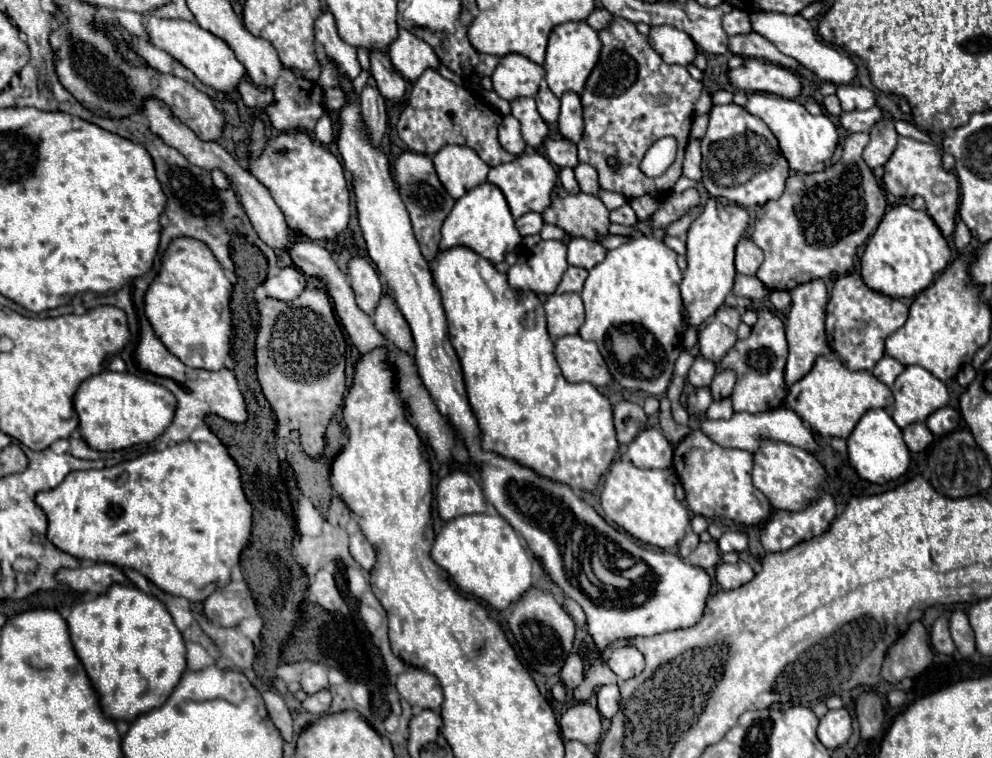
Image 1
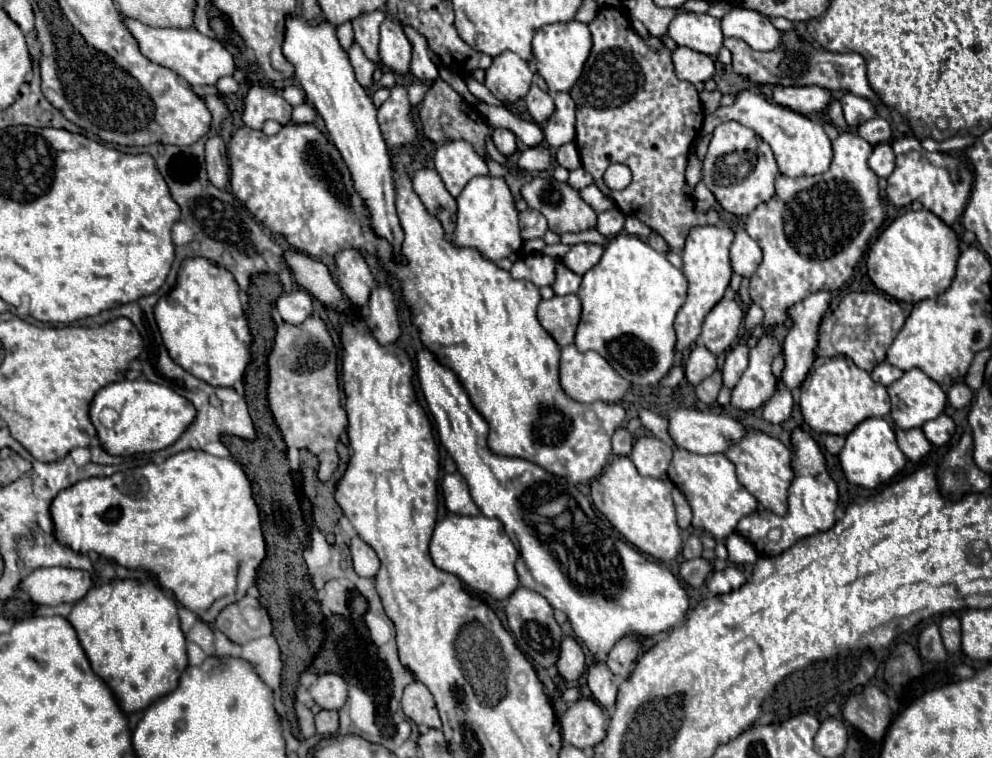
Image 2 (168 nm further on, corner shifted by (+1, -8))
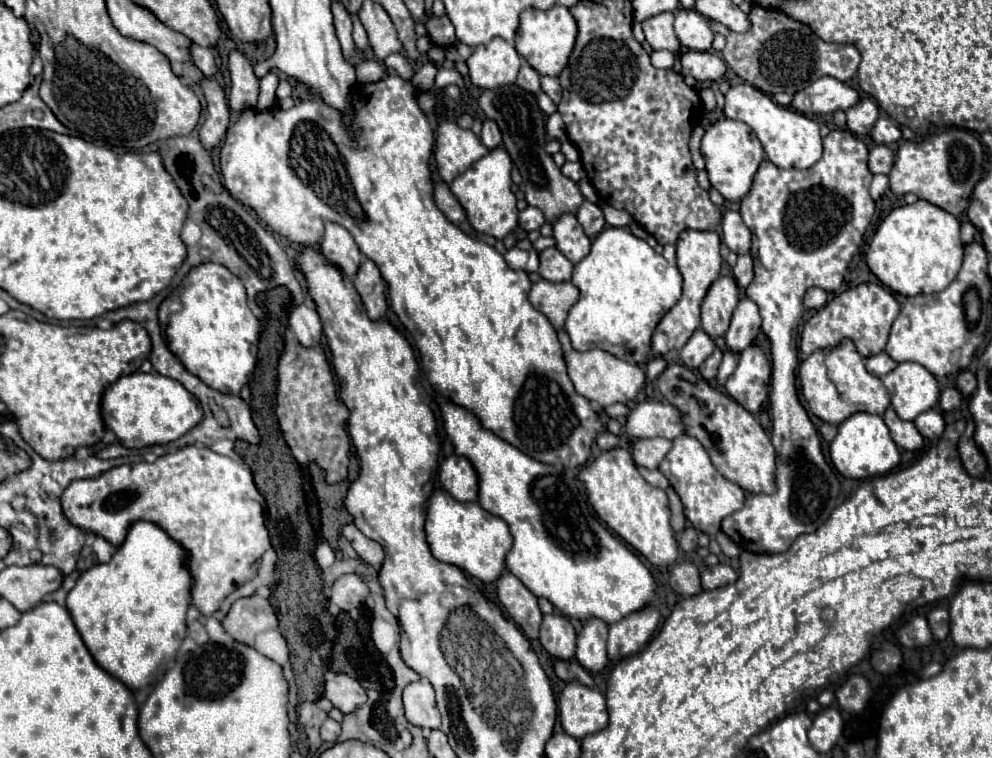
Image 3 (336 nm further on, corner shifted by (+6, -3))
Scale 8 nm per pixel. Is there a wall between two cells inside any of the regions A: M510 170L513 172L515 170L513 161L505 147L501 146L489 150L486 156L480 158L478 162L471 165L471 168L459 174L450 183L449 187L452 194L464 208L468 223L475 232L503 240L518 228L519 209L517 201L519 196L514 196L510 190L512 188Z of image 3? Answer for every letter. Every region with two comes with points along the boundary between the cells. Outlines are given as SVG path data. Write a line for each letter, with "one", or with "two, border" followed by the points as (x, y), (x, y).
A: one

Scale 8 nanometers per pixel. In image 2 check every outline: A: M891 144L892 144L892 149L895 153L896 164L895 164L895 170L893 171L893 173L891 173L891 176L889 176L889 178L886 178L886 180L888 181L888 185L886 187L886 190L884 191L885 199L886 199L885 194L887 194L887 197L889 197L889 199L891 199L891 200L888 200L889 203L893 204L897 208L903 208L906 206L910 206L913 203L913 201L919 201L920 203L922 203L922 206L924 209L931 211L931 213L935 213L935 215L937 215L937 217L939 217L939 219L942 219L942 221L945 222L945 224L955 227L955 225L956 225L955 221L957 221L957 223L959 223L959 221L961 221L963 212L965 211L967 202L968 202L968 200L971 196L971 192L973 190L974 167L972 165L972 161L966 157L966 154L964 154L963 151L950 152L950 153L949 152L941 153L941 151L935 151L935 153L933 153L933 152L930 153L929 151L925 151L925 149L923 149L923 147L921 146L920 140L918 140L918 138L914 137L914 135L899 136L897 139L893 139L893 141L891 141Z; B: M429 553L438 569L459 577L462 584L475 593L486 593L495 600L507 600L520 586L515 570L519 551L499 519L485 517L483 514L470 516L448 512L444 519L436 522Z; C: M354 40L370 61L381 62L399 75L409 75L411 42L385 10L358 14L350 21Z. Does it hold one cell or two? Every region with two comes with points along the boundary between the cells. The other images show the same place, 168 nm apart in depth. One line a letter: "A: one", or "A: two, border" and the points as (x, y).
A: one
B: one
C: two, border (386, 16), (379, 25), (378, 61)

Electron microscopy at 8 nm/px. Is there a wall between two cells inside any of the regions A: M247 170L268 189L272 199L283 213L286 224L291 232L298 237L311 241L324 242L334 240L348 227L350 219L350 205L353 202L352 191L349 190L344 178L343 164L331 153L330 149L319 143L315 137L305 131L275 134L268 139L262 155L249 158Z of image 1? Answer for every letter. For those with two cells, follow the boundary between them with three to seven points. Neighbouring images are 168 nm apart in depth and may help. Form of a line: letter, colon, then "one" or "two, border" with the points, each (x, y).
A: one

